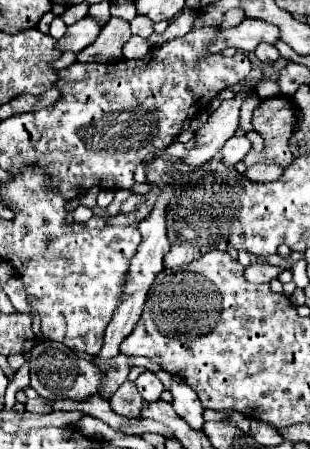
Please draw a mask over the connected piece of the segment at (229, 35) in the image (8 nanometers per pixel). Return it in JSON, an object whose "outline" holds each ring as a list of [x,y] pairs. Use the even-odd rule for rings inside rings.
{"outline":[[[246,18],[244,22],[240,22],[236,28],[228,28],[228,30],[220,30],[218,38],[214,40],[214,44],[208,48],[210,54],[214,52],[222,52],[224,48],[238,48],[242,52],[254,52],[256,46],[260,42],[268,42],[274,44],[278,40],[278,28],[262,22],[262,20],[250,20]]]}

